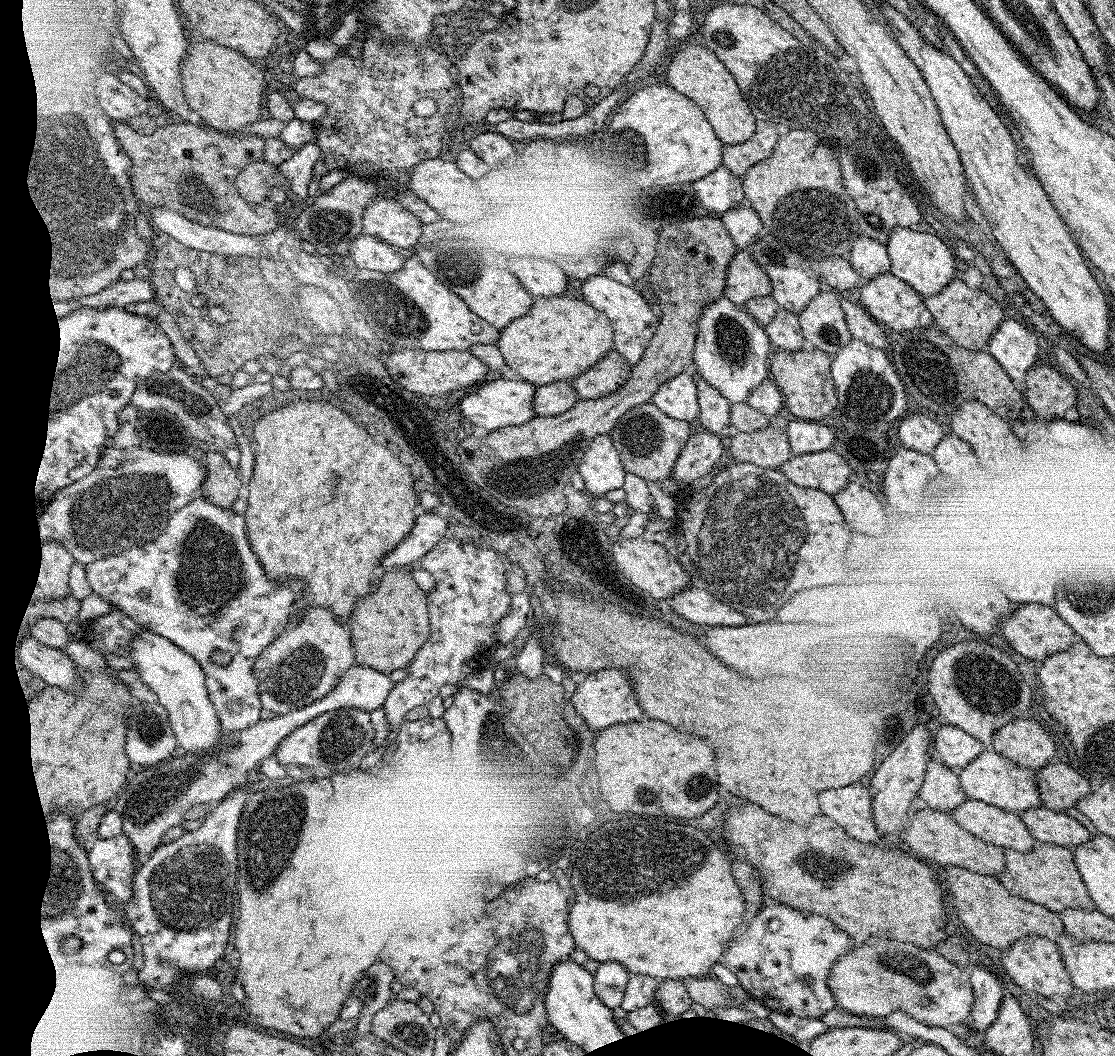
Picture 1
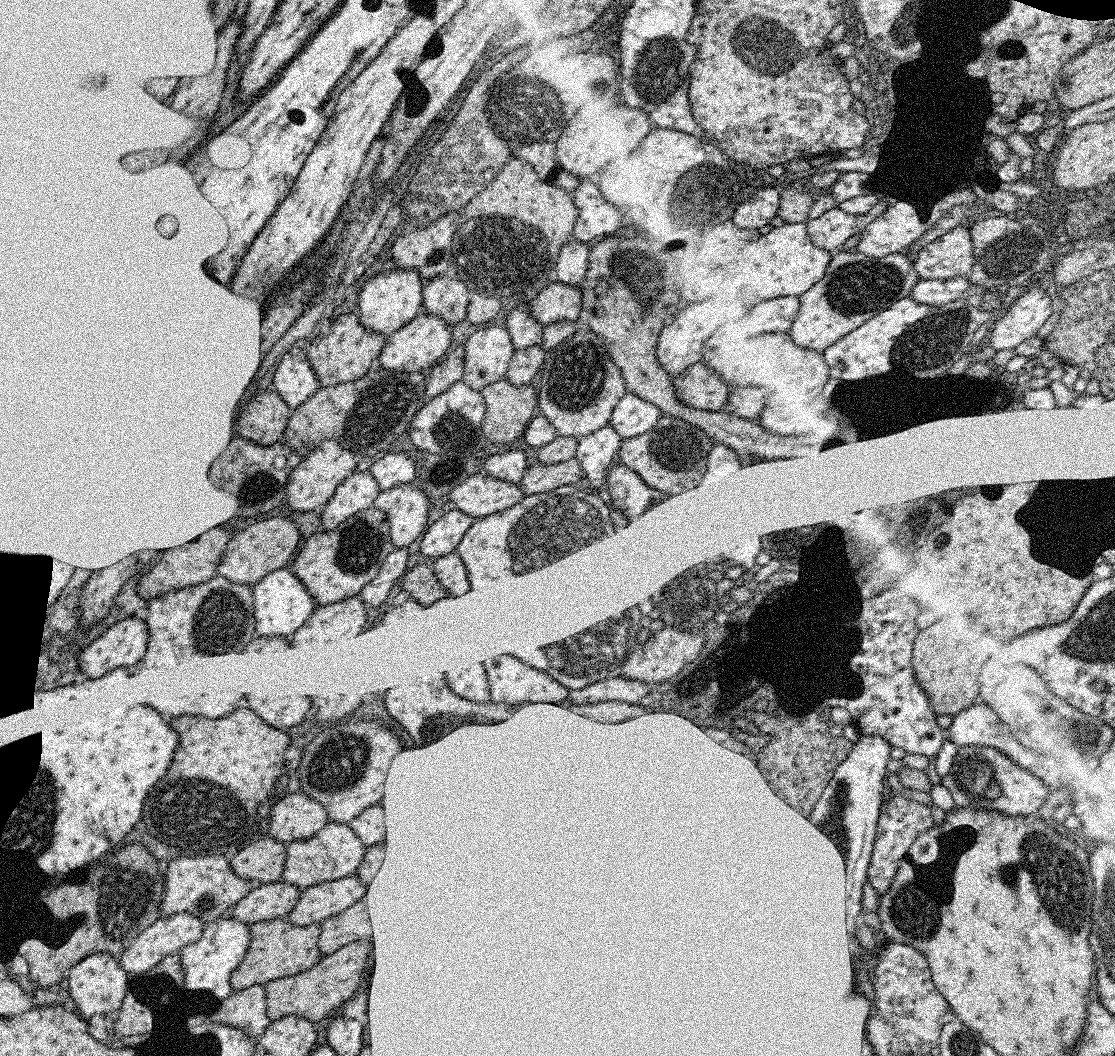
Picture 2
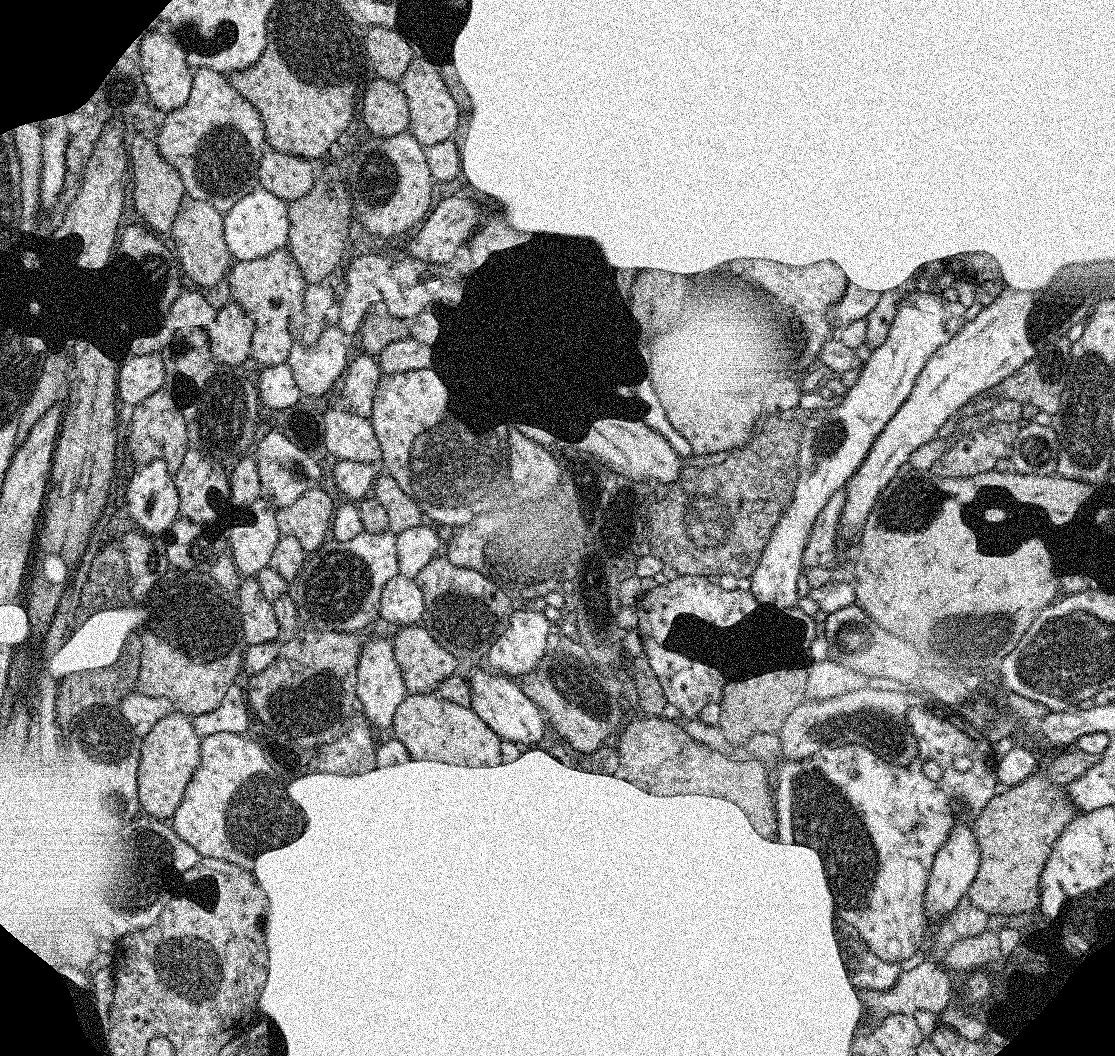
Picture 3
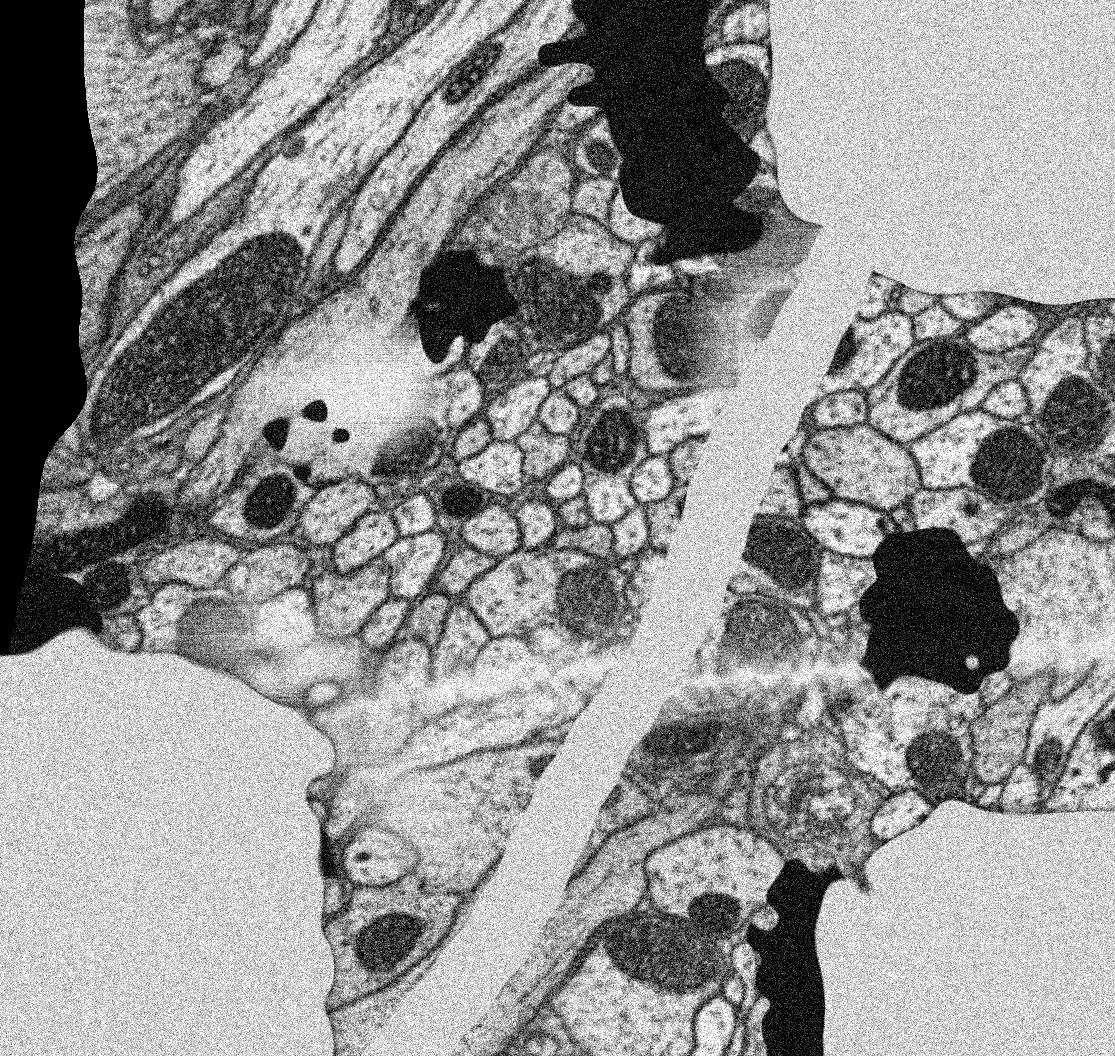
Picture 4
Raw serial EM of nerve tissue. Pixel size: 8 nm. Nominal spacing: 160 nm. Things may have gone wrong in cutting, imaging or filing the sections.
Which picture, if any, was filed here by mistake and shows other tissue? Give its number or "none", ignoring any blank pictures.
none

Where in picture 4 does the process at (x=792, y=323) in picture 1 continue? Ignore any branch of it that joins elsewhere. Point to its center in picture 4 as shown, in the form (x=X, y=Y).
(x=559, y=415)

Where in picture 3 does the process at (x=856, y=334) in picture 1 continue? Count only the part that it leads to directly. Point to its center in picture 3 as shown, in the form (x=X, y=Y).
(x=246, y=489)

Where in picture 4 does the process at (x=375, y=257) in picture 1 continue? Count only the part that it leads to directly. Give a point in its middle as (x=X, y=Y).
(x=1007, y=400)

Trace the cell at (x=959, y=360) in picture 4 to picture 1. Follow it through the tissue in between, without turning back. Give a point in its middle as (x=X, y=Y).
(x=482, y=275)

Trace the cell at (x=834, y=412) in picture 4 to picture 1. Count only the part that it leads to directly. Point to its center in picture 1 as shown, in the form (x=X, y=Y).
(x=543, y=277)

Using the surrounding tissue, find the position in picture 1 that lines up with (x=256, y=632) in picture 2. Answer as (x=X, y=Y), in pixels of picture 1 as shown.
(x=1065, y=607)

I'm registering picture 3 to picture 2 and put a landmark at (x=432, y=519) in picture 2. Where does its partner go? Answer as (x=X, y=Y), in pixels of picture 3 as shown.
(x=342, y=395)

